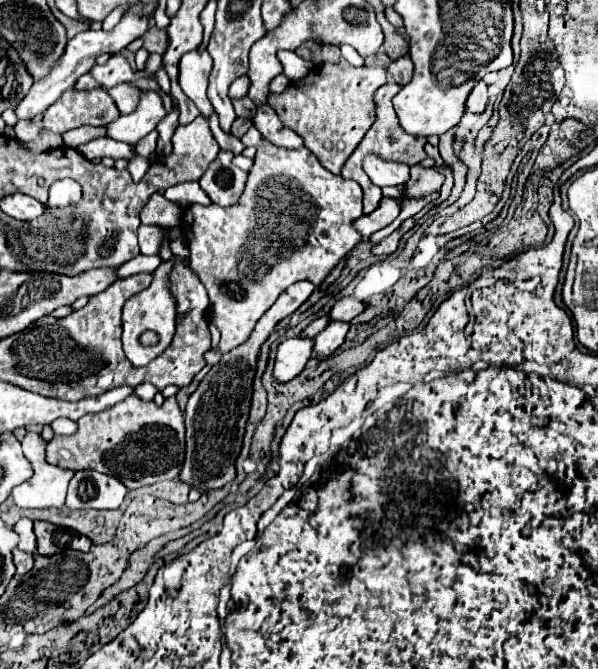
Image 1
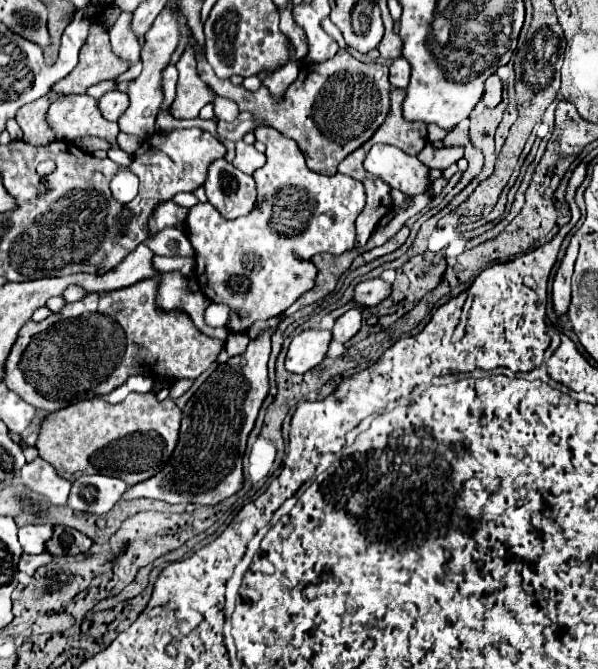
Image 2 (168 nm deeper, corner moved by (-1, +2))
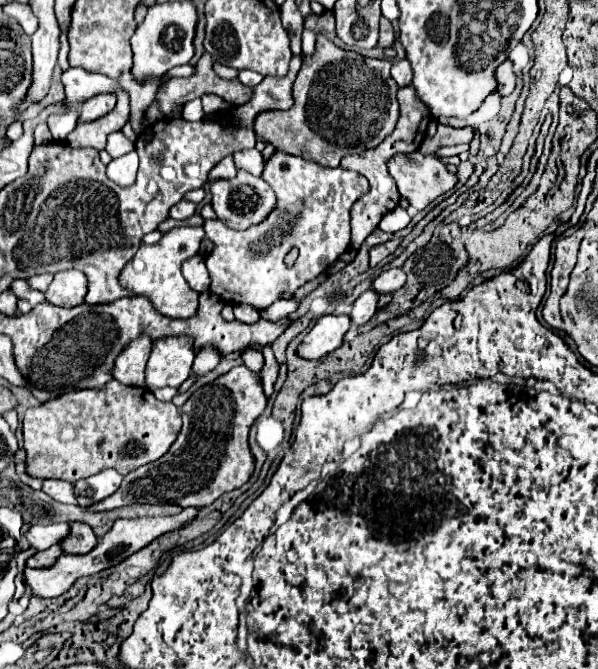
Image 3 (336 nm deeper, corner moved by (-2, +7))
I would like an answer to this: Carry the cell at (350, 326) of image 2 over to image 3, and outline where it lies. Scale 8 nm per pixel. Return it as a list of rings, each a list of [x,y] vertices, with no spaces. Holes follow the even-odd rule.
[[[368,290],[362,296],[358,296],[358,300],[354,302],[352,312],[350,312],[352,326],[364,326],[374,316],[376,304],[378,304],[378,294],[374,290]]]

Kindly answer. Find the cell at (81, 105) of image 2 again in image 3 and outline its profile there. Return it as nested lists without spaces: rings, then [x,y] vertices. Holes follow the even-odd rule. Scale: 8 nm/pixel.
[[[120,130],[118,132],[112,132],[108,134],[108,144],[106,144],[106,152],[112,156],[112,158],[118,158],[118,156],[124,156],[128,152],[134,150],[134,142],[130,138],[126,138]]]

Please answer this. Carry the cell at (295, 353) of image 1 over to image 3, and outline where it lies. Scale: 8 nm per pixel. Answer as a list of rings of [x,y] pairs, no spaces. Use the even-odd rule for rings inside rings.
[[[322,316],[298,346],[298,354],[306,360],[318,360],[342,344],[350,328],[348,316]]]

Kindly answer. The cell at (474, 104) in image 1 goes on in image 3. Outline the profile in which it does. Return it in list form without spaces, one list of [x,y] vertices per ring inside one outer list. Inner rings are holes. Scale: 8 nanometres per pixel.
[[[506,60],[506,62],[502,62],[502,64],[498,66],[498,70],[496,70],[496,80],[498,80],[496,92],[498,92],[500,96],[510,96],[512,90],[514,90],[514,86],[516,86],[516,76],[514,76],[514,72],[512,72],[510,60]]]

